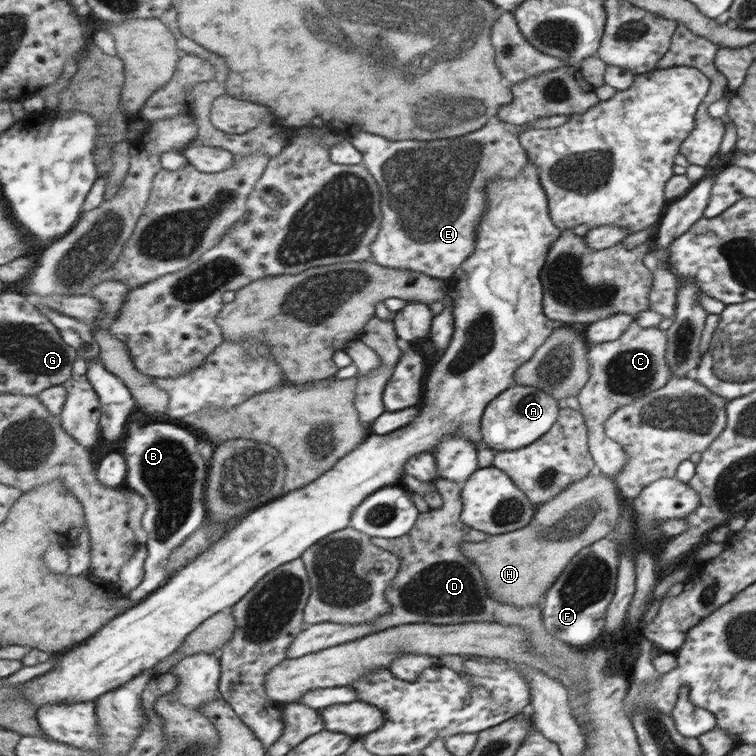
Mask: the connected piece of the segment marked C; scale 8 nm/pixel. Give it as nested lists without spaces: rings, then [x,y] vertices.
[[[636,321],[616,340],[593,345],[588,353],[589,379],[577,395],[580,411],[586,418],[590,431],[590,451],[599,472],[610,477],[619,473],[628,460],[627,451],[606,435],[606,422],[620,407],[632,404],[644,396],[663,389],[671,380],[667,350],[670,348],[668,334],[658,327],[642,328]]]

